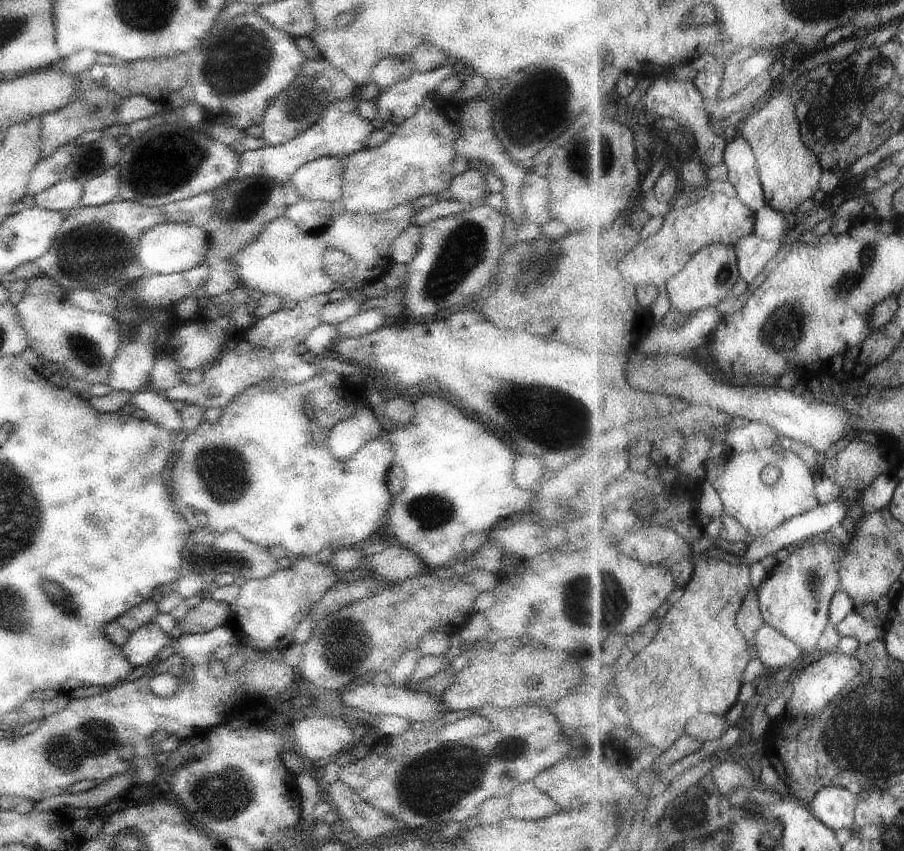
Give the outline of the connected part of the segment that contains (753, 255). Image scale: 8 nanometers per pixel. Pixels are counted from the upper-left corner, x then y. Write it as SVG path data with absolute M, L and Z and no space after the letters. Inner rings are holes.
M756 234L738 242L738 269L741 280L748 285L756 285L762 279L766 264L782 250L782 239L762 239Z

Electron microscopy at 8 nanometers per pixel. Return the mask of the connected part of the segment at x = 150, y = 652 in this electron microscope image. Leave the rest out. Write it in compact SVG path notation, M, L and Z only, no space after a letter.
M153 620L130 633L121 650L130 665L137 670L153 662L166 646L173 646L174 639L175 635L165 634Z

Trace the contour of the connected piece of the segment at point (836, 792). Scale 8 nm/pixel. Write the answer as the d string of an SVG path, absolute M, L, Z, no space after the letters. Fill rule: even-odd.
M829 787L818 794L810 808L823 824L837 831L855 824L859 798L856 788Z

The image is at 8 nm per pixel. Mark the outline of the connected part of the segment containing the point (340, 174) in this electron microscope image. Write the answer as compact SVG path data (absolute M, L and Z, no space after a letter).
M321 157L304 164L290 178L302 199L330 203L341 199L345 164L335 157Z

